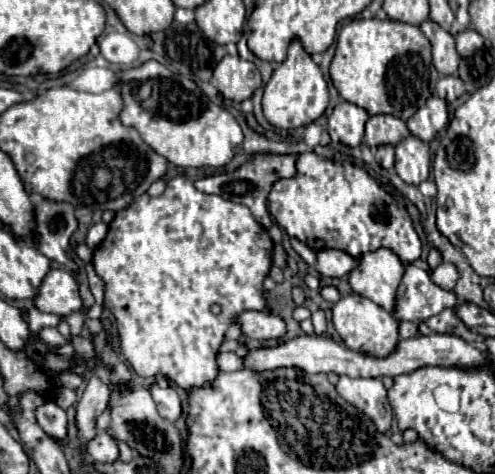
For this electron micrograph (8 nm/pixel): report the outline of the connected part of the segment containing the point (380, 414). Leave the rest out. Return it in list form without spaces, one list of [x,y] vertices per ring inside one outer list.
[[[340,376],[338,394],[376,422],[380,432],[386,432],[392,422],[392,408],[386,398],[386,388],[380,378],[348,378]]]

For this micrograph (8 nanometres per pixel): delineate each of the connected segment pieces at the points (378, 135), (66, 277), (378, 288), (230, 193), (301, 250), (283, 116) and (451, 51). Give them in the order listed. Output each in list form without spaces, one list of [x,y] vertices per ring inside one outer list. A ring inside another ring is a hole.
[[[380,114],[380,116],[370,116],[370,120],[366,122],[364,142],[370,148],[376,148],[380,144],[394,144],[396,146],[400,140],[404,140],[408,136],[410,136],[410,130],[404,120],[400,120],[396,116]]]
[[[50,270],[40,284],[40,298],[36,298],[40,312],[68,316],[82,310],[82,298],[76,278],[66,270]]]
[[[376,250],[372,254],[362,254],[358,268],[350,274],[350,286],[356,294],[370,298],[392,314],[402,274],[404,266],[392,250]]]
[[[254,154],[246,164],[242,164],[236,172],[222,172],[214,174],[202,180],[196,180],[196,188],[204,194],[216,194],[224,196],[230,202],[238,202],[250,208],[252,216],[256,218],[258,224],[262,224],[266,230],[272,226],[272,218],[266,206],[266,198],[272,190],[272,186],[282,180],[282,178],[292,178],[296,176],[296,154]]]
[[[296,238],[292,240],[292,248],[296,250],[296,254],[308,264],[308,266],[314,266],[316,264],[316,254],[306,246],[306,244],[302,244],[302,242],[298,242]]]
[[[294,40],[290,44],[288,58],[274,70],[270,82],[264,88],[262,106],[264,106],[264,116],[268,118],[268,122],[278,128],[306,126],[324,114],[328,106],[328,84],[322,76],[320,66],[302,48],[300,40]]]
[[[426,20],[420,24],[420,30],[432,44],[432,62],[440,74],[456,74],[460,56],[456,54],[454,36],[446,32],[442,26],[438,26],[432,20]]]

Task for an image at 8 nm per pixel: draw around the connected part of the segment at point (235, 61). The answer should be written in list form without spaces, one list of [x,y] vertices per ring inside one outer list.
[[[224,56],[214,68],[210,82],[222,92],[224,98],[242,102],[262,86],[262,76],[256,64],[242,60],[240,56]]]

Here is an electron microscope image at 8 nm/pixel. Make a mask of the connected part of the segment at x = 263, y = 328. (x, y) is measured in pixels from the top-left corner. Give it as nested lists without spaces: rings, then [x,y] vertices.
[[[248,310],[236,318],[244,336],[256,340],[278,340],[286,334],[286,322],[280,316]]]

